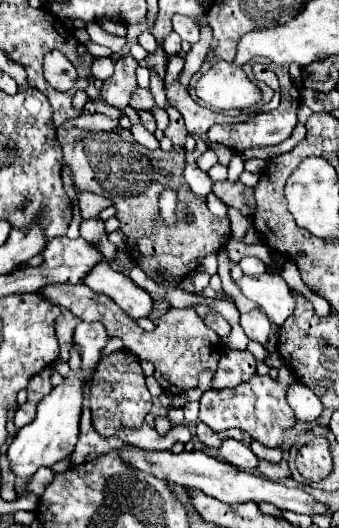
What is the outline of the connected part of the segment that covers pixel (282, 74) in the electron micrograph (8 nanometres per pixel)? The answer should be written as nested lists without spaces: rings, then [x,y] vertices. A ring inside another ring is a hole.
[[[275,67],[277,77],[281,83],[281,105],[277,109],[277,115],[253,115],[245,123],[239,123],[233,127],[233,141],[215,141],[221,143],[237,153],[245,151],[247,147],[267,147],[277,145],[285,141],[295,123],[297,123],[297,109],[301,105],[301,97],[295,85],[291,85],[289,73],[285,67]],[[245,135],[245,143],[243,143]]]

